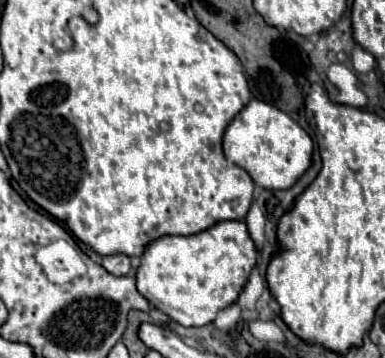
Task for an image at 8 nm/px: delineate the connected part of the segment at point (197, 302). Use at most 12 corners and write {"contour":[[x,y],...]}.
{"contour":[[245,221],[167,235],[137,289],[181,325],[237,303],[259,251]]}

